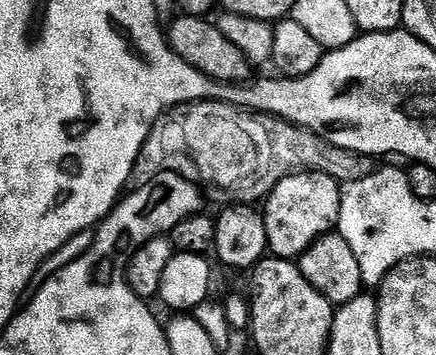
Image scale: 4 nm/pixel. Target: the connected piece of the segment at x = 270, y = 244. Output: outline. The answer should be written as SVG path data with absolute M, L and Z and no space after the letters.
M302 171L280 181L264 200L266 245L271 256L297 260L319 238L337 228L342 187L332 177L315 171Z

